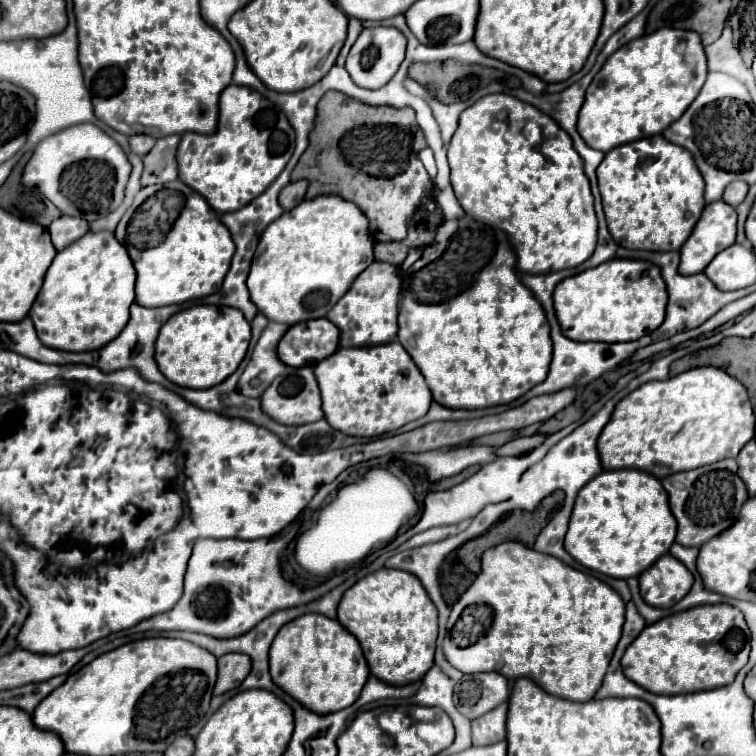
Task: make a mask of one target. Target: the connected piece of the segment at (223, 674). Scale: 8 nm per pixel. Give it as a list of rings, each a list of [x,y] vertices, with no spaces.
[[[224,654],[218,658],[218,680],[214,686],[214,696],[234,690],[250,672],[250,658],[244,654]]]

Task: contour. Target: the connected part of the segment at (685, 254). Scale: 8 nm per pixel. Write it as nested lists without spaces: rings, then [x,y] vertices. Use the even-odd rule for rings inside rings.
[[[724,200],[706,204],[690,238],[680,248],[680,274],[702,272],[712,258],[732,246],[736,238],[736,210]]]

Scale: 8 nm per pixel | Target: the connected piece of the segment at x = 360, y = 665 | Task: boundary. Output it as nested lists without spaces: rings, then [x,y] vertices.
[[[304,614],[282,626],[270,646],[268,664],[274,684],[320,716],[352,706],[370,676],[354,636],[348,634],[340,622],[324,618],[322,614]]]

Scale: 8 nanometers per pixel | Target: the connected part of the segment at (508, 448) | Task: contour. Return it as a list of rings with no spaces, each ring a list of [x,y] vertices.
[[[534,434],[528,438],[516,438],[506,442],[504,446],[496,448],[496,456],[520,456],[520,454],[528,454],[530,450],[534,450],[536,446],[540,446],[540,440],[544,440],[544,434]]]

